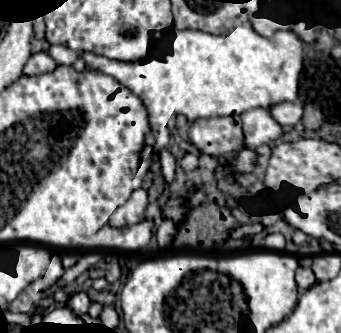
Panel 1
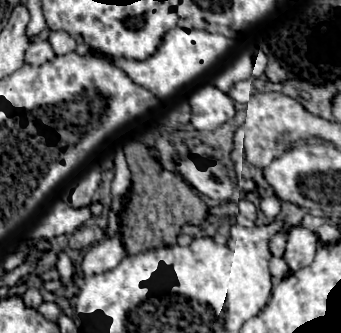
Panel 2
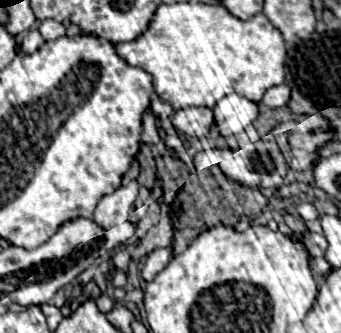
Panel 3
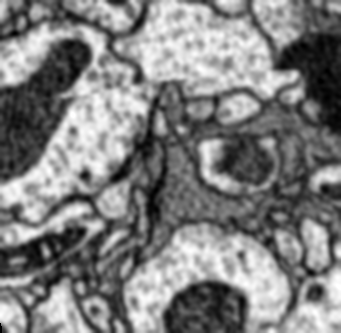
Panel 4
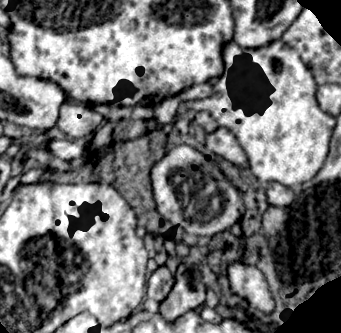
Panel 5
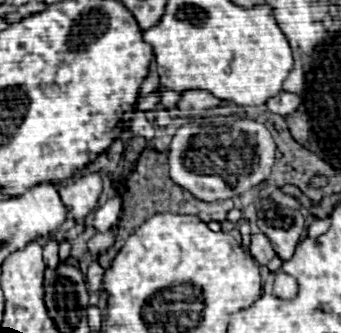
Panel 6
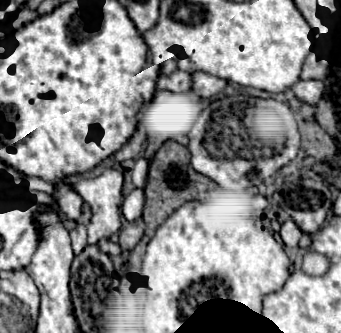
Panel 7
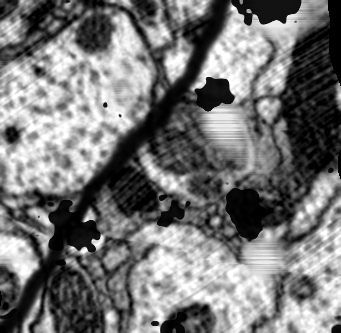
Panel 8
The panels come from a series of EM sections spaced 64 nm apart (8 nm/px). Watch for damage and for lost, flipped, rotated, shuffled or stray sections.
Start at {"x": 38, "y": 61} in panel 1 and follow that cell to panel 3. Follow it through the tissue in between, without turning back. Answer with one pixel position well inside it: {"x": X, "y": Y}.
{"x": 32, "y": 42}

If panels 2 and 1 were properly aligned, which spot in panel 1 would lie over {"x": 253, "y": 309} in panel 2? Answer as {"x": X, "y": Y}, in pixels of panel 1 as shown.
{"x": 276, "y": 315}

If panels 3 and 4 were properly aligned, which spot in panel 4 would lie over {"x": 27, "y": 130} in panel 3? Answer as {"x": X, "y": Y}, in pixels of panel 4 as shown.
{"x": 36, "y": 108}

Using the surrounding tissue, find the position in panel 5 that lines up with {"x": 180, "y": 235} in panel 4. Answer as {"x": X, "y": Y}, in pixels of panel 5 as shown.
{"x": 100, "y": 193}

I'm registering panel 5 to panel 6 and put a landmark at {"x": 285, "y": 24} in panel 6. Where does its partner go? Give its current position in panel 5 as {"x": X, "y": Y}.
{"x": 336, "y": 148}

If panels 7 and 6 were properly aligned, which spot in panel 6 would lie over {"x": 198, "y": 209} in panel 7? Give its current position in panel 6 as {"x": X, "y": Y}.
{"x": 171, "y": 222}

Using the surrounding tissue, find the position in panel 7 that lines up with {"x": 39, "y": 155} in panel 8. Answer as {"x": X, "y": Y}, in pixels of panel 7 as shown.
{"x": 53, "y": 128}

